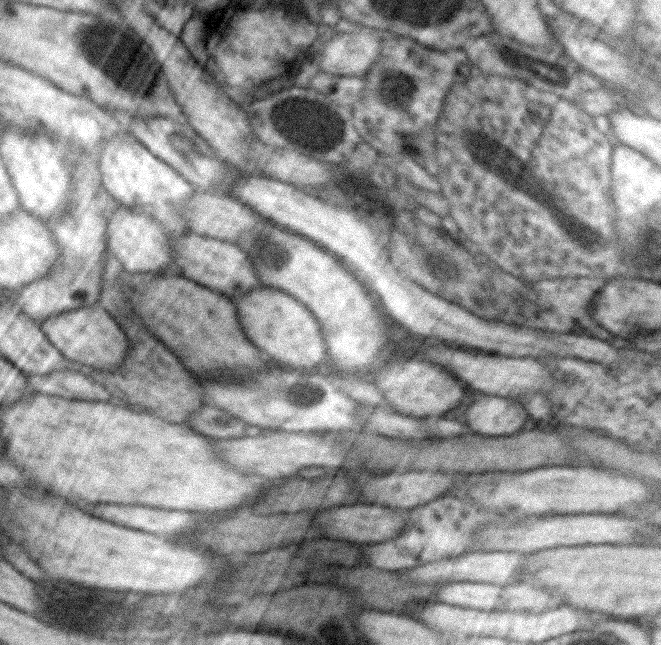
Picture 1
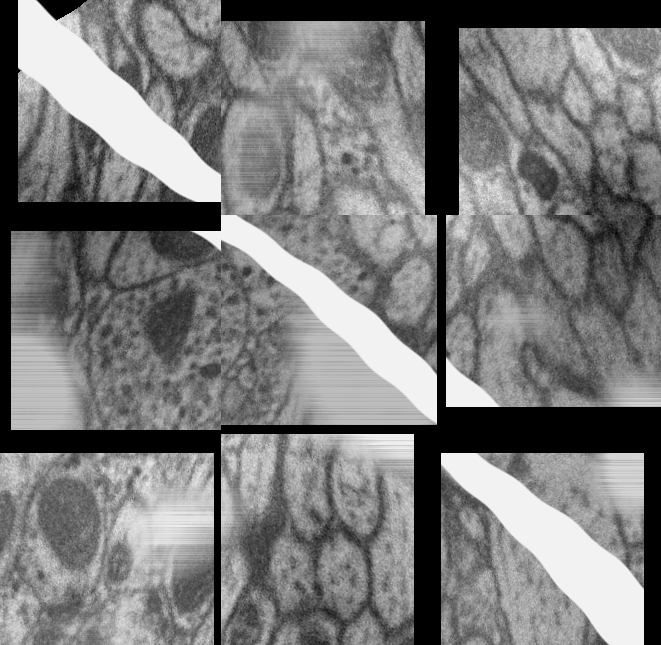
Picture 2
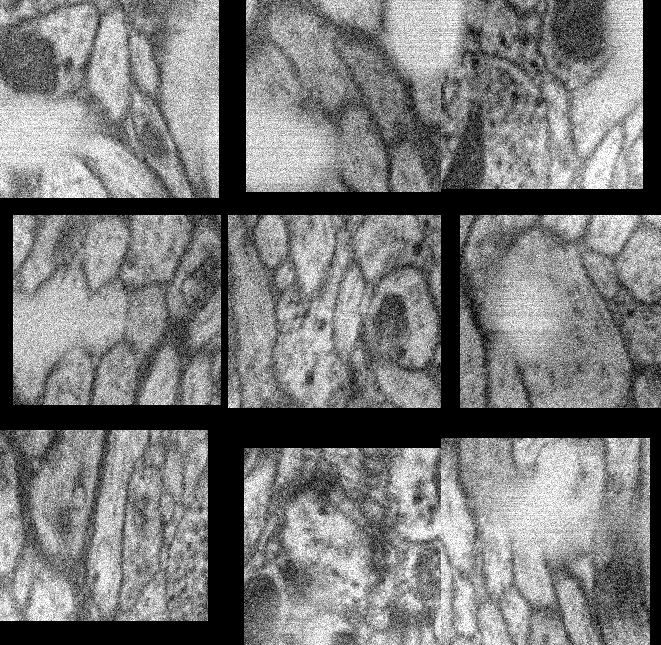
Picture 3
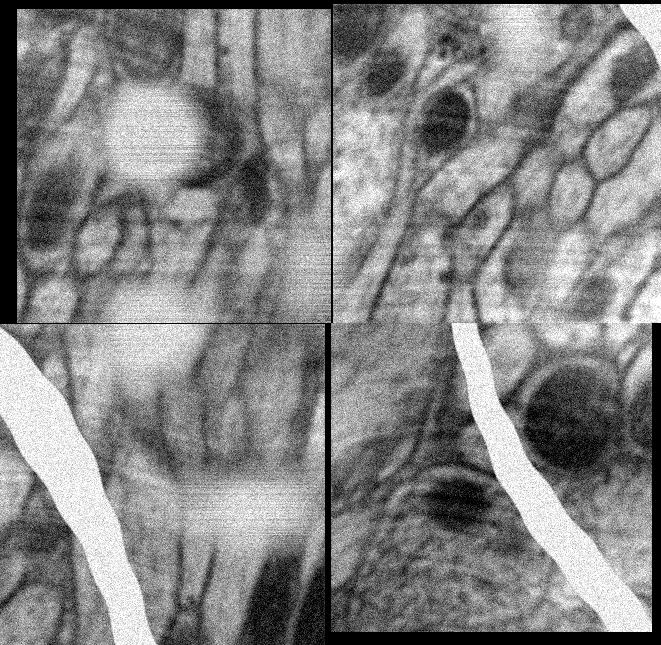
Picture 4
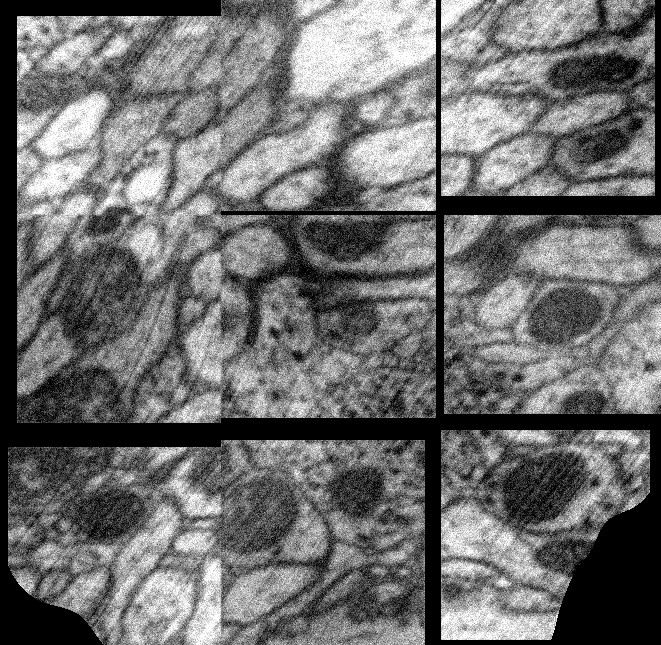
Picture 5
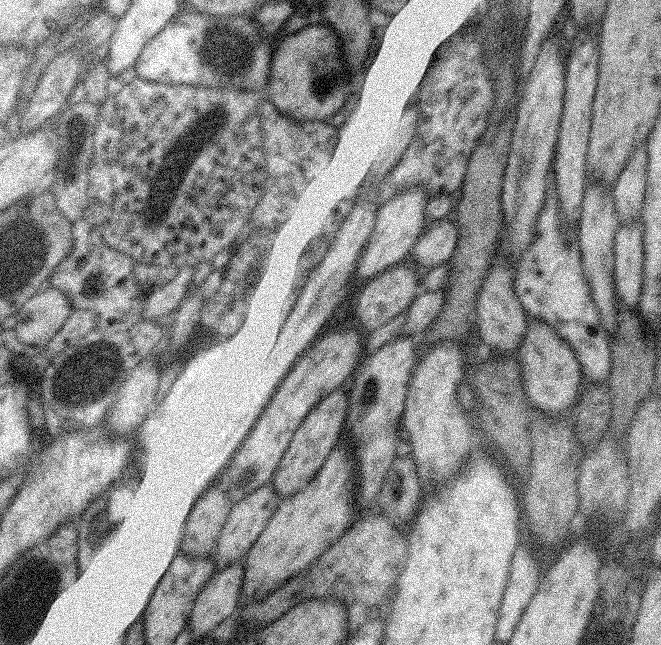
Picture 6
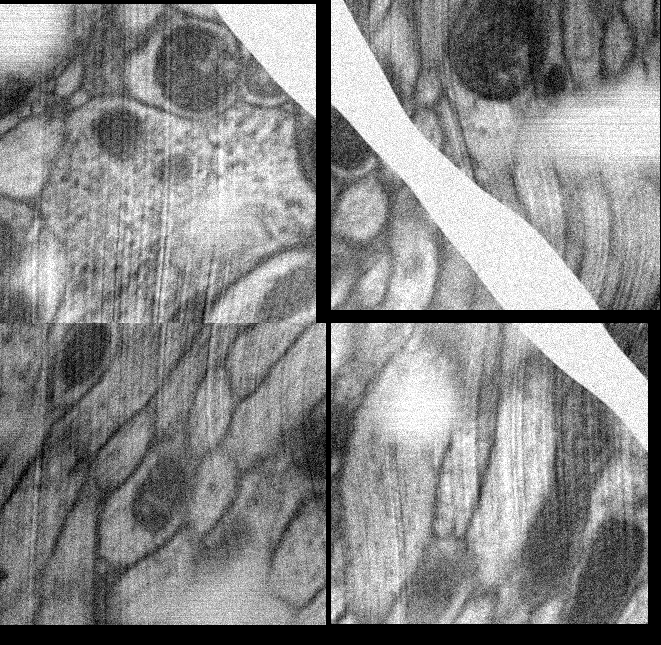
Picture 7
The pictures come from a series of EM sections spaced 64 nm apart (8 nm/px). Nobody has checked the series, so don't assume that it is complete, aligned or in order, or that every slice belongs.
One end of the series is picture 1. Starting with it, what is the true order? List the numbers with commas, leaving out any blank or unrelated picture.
1, 6, 3, 2, 5, 4, 7

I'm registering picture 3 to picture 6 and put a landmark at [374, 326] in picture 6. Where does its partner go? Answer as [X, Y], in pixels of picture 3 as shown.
[41, 568]

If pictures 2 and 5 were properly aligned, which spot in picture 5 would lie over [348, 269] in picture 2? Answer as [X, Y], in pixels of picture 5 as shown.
[277, 321]

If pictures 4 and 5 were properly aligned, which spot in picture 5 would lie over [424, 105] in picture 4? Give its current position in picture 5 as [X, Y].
[569, 349]

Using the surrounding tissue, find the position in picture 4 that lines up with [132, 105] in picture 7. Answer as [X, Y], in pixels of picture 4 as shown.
[470, 473]

